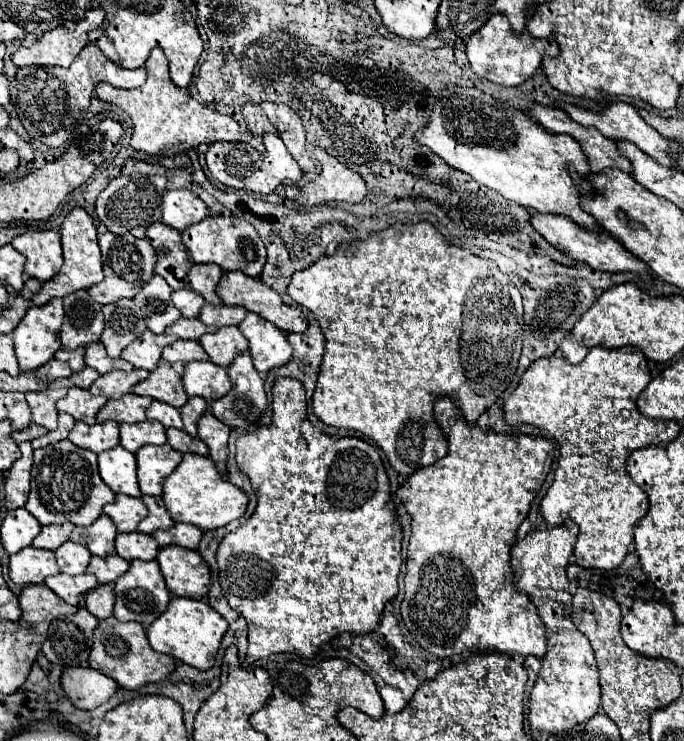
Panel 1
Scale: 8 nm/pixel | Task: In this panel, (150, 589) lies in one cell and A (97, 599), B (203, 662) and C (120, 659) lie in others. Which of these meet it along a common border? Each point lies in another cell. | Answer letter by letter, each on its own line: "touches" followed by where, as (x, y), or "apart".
A: touches (114, 598)
B: touches (159, 615)
C: touches (129, 621)

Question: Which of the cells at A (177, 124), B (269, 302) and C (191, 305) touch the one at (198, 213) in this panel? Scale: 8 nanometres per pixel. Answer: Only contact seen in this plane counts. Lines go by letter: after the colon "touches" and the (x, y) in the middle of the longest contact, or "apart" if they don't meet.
A: apart
B: apart
C: apart

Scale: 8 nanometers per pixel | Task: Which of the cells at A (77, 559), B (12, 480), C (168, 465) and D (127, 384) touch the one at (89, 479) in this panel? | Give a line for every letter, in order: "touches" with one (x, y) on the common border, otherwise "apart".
A: apart
B: touches (30, 478)
C: apart
D: apart

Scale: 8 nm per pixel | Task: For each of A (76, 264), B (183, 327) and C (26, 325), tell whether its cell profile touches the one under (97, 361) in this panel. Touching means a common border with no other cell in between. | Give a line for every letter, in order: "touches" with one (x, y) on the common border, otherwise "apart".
A: apart
B: apart
C: apart

